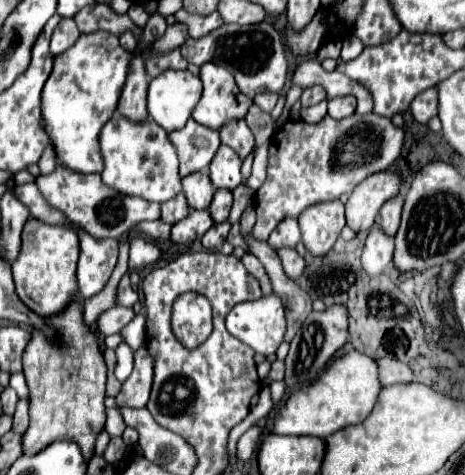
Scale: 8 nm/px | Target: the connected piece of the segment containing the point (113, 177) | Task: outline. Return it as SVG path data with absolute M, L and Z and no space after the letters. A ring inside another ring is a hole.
M113 114L111 120L103 126L101 136L101 156L105 160L103 184L123 192L127 196L139 196L151 202L167 202L181 192L179 178L179 158L175 156L175 146L169 140L169 132L159 128L155 120L147 118L143 124L131 124L119 114Z

